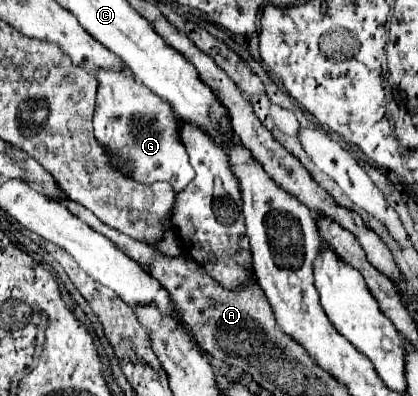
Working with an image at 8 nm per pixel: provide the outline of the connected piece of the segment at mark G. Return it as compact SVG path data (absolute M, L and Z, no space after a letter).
M101 71L97 75L97 107L95 107L95 137L101 145L117 151L121 163L133 163L133 179L145 185L167 181L179 193L193 179L193 167L187 151L177 137L177 115L167 101L149 91L143 83L123 73Z

